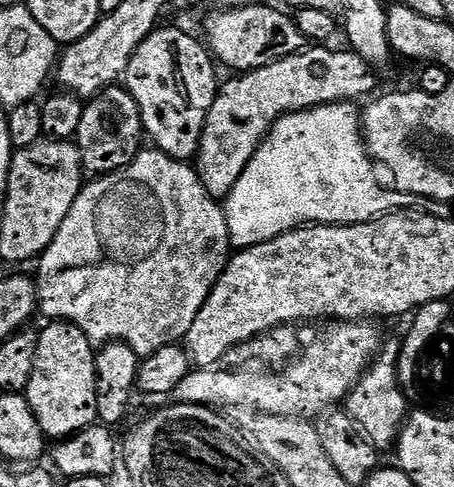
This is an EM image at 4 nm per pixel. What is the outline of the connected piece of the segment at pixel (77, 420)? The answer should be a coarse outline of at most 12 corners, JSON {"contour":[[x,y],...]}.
{"contour":[[39,331],[26,397],[49,439],[98,422],[94,344]]}

